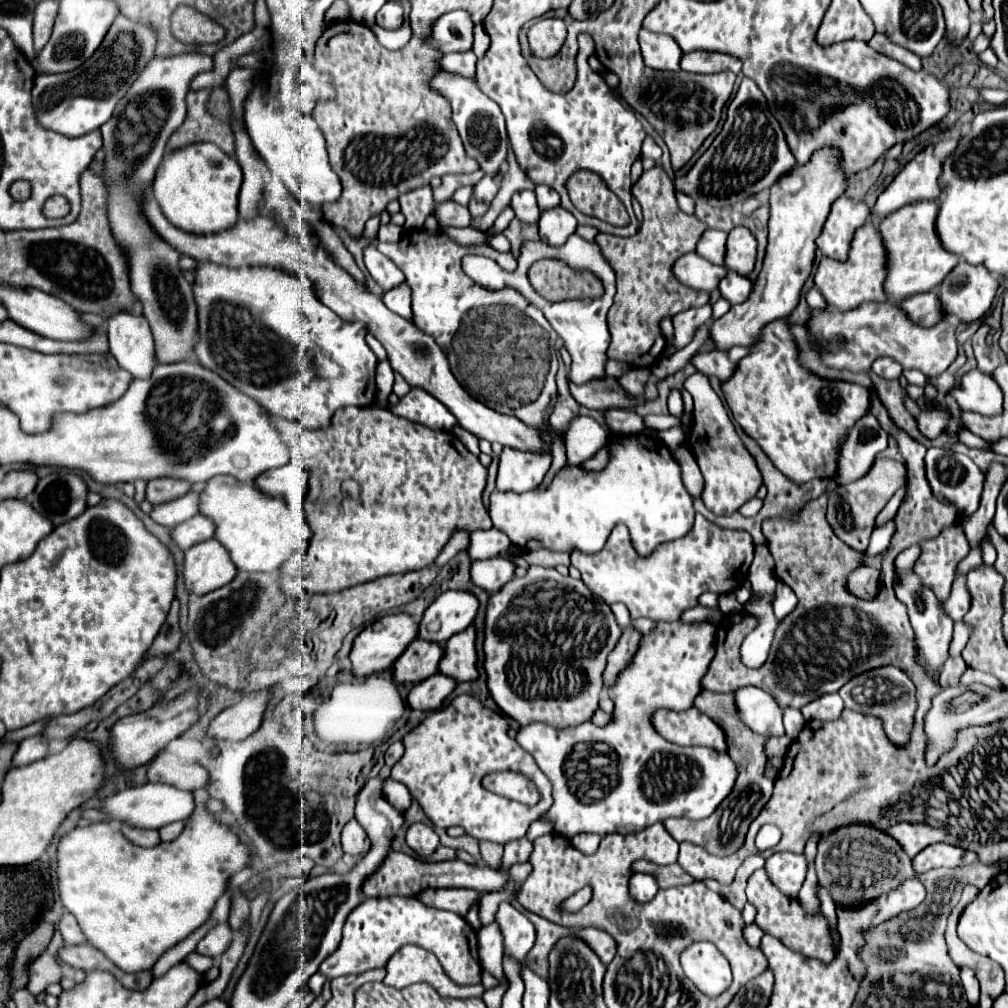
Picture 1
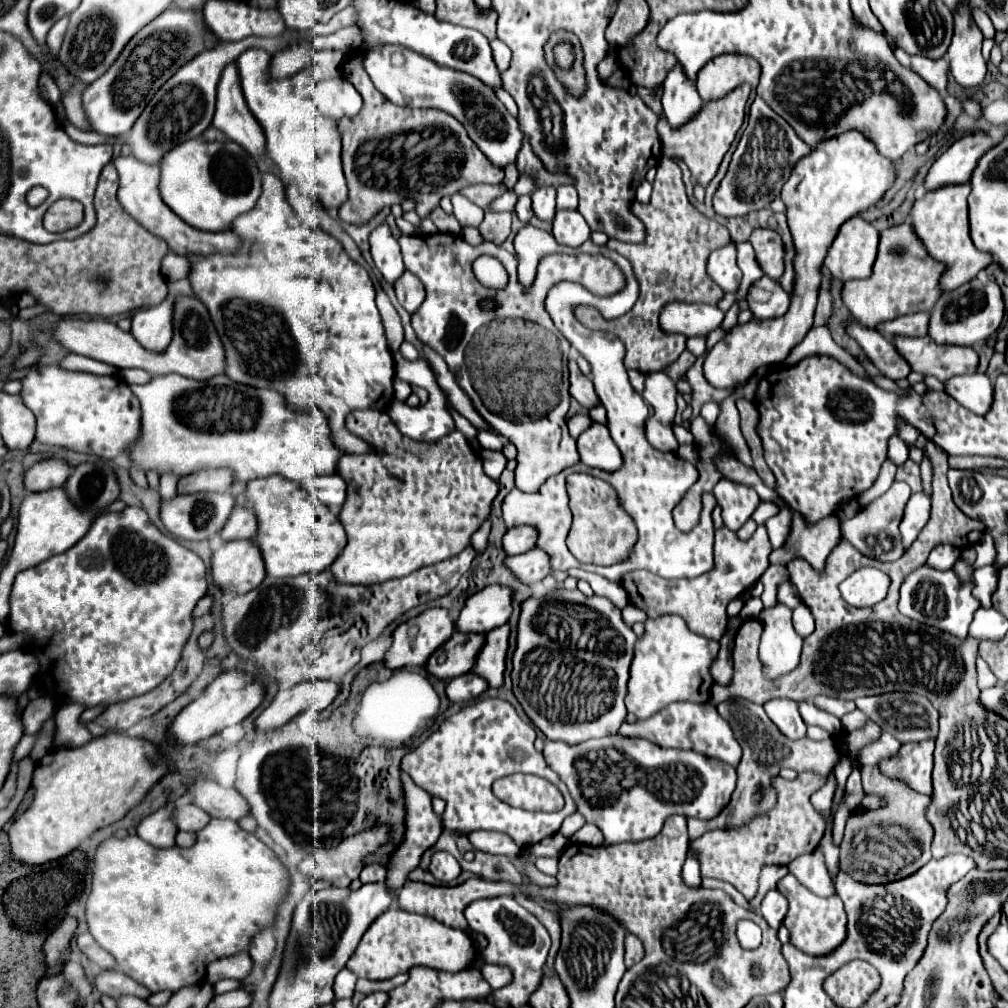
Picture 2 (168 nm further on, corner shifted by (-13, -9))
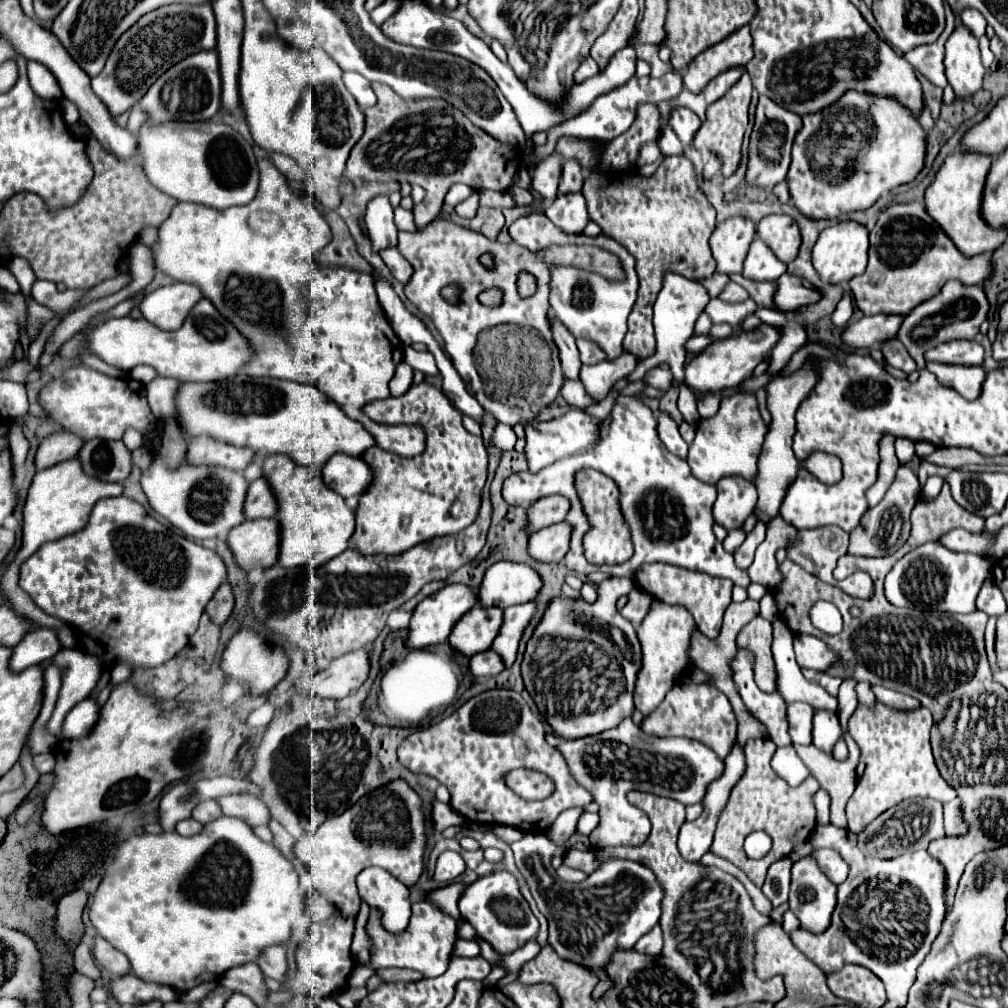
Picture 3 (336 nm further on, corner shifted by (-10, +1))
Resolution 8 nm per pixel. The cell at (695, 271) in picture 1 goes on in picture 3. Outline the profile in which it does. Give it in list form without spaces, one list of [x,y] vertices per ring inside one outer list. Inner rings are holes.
[[[729,218],[717,224],[711,236],[711,252],[717,262],[717,272],[739,274],[747,248],[755,238],[755,224],[747,218]]]

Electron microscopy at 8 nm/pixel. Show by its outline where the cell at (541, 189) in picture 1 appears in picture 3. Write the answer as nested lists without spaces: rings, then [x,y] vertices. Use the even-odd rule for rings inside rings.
[[[565,160],[563,162],[563,176],[561,176],[561,184],[559,184],[559,192],[567,194],[567,192],[581,192],[583,188],[583,174],[581,174],[581,166],[577,160]]]

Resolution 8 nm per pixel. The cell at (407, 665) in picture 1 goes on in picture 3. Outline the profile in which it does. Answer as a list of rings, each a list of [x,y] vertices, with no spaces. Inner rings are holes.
[[[471,608],[455,626],[449,636],[449,646],[453,652],[463,656],[473,656],[477,652],[489,650],[493,638],[497,636],[503,620],[503,610],[499,608]]]

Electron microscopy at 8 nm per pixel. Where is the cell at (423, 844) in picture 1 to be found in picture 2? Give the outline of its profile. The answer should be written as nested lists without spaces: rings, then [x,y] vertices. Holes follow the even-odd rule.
[[[436,852],[432,856],[432,862],[430,862],[430,872],[432,872],[432,876],[438,882],[448,884],[448,882],[452,882],[454,878],[460,876],[462,868],[460,868],[458,860],[452,854],[448,854],[448,852]]]

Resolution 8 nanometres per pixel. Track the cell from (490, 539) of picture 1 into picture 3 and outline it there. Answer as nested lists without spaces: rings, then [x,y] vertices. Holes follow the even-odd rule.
[[[559,494],[537,500],[533,506],[527,508],[527,526],[525,528],[529,528],[529,534],[533,534],[533,532],[539,532],[541,528],[563,522],[567,510],[569,510],[569,502]]]

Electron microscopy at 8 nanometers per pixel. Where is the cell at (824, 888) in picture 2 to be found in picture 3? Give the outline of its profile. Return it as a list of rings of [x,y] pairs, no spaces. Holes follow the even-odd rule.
[[[815,848],[809,856],[813,856],[813,860],[817,860],[819,868],[825,872],[825,876],[829,876],[829,880],[833,880],[833,884],[841,884],[847,878],[849,868],[837,852]]]

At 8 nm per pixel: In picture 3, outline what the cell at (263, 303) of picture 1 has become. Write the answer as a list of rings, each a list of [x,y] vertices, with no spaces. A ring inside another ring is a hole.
[[[259,160],[259,172],[261,184],[257,196],[245,206],[213,210],[201,204],[179,202],[159,228],[159,242],[153,248],[155,268],[179,282],[189,282],[201,288],[203,296],[207,296],[213,306],[217,306],[217,310],[241,332],[241,336],[247,338],[253,348],[253,360],[245,364],[245,374],[313,384],[315,388],[321,388],[325,396],[337,400],[347,416],[361,420],[365,430],[373,432],[381,450],[407,458],[417,456],[425,450],[425,432],[421,426],[405,424],[405,428],[393,428],[377,424],[363,414],[365,404],[391,396],[389,380],[395,374],[397,364],[403,360],[403,344],[385,320],[385,312],[373,288],[373,278],[345,266],[321,264],[315,254],[331,240],[327,222],[315,206],[307,204],[301,196],[289,190],[287,178],[273,166],[271,160]]]

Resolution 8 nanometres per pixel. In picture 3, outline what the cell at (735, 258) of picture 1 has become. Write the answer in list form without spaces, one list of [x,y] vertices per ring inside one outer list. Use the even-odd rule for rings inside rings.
[[[769,214],[761,222],[757,222],[757,236],[769,244],[773,254],[789,264],[801,246],[801,236],[797,224],[783,214]]]

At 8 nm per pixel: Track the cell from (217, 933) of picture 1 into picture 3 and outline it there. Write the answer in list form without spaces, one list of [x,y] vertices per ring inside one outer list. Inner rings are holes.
[[[241,964],[237,968],[231,968],[221,976],[219,984],[223,984],[229,990],[237,990],[247,994],[257,1006],[265,1004],[265,982],[263,982],[263,972],[257,968],[257,964]]]

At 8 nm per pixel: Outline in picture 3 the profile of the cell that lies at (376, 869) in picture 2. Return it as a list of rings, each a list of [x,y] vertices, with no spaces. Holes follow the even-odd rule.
[[[365,868],[357,876],[357,888],[361,898],[369,906],[377,906],[383,916],[381,922],[391,932],[401,932],[407,928],[411,916],[409,890],[395,876],[389,876],[383,868]]]

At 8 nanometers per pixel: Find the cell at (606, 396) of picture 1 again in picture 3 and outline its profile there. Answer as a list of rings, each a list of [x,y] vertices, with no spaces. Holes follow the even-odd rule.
[[[549,312],[549,316],[553,318],[553,338],[559,346],[559,356],[561,356],[561,364],[563,364],[563,374],[569,380],[579,380],[579,372],[581,372],[581,360],[579,360],[579,352],[575,346],[575,338],[571,336],[571,332],[559,322],[555,320],[553,312]]]

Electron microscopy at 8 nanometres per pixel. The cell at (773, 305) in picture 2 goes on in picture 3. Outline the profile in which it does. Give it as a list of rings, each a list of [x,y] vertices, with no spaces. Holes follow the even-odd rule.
[[[783,274],[777,278],[775,284],[777,284],[777,296],[773,296],[773,302],[777,304],[775,310],[779,312],[791,312],[801,304],[817,302],[821,298],[815,286],[799,276]]]

